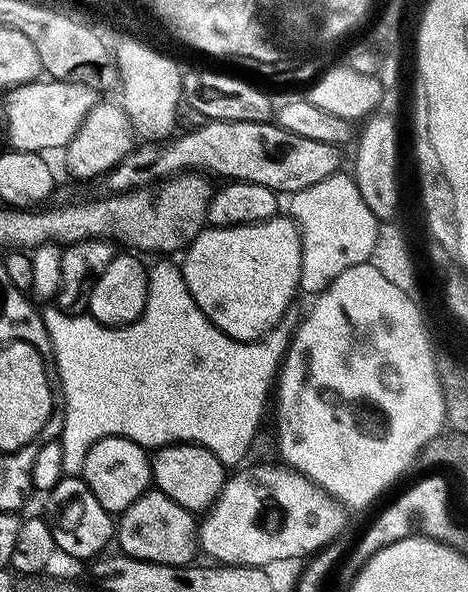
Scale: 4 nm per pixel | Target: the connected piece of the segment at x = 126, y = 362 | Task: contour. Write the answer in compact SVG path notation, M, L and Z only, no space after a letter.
M158 258L153 265L149 265L150 285L148 286L148 302L140 314L131 324L122 324L118 328L110 328L106 324L101 324L89 314L67 314L63 308L57 306L46 306L41 309L42 321L48 330L48 338L52 338L52 350L56 354L56 379L62 383L60 399L66 404L66 413L60 421L62 425L62 435L60 443L64 450L64 473L67 476L79 475L84 466L84 458L88 458L88 450L96 446L98 440L103 440L109 436L119 436L128 438L136 442L141 448L147 450L157 450L165 448L168 444L199 444L212 454L221 464L233 466L238 464L250 452L250 443L254 440L254 435L258 432L258 423L262 420L262 411L266 408L266 399L272 396L272 381L279 375L282 361L286 359L286 350L290 346L292 339L291 329L286 326L274 328L268 334L264 334L255 340L233 340L228 334L224 334L215 324L205 316L196 306L196 298L188 290L188 282L184 282L184 274L173 259Z

